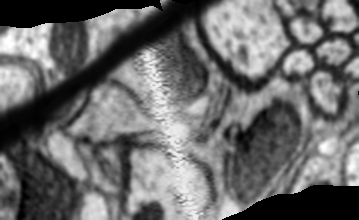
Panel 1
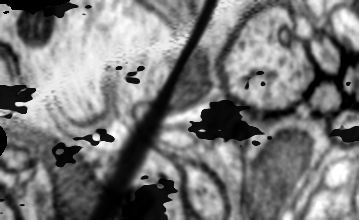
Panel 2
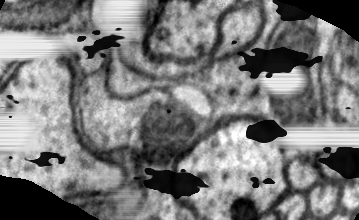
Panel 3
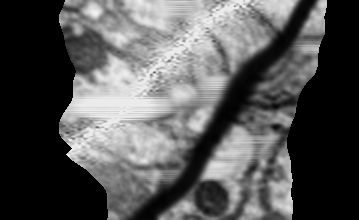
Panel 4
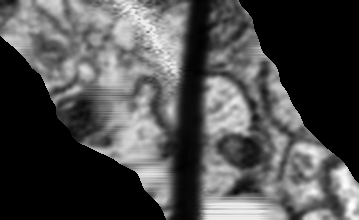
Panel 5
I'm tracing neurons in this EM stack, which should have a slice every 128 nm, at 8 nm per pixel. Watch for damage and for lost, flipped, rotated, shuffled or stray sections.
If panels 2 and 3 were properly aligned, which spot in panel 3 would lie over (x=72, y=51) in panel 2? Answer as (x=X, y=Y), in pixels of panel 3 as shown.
(x=46, y=132)

